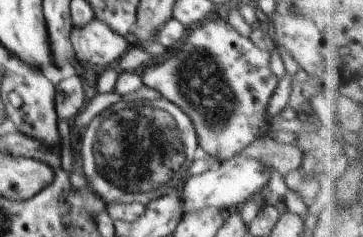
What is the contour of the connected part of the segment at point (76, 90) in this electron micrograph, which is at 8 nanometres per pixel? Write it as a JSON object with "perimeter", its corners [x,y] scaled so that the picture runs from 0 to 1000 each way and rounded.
{"perimeter":[[[201,316],[187,333],[174,333],[154,359],[154,481],[160,502],[179,502],[198,515],[229,460],[234,439],[234,397],[218,321]]]}

